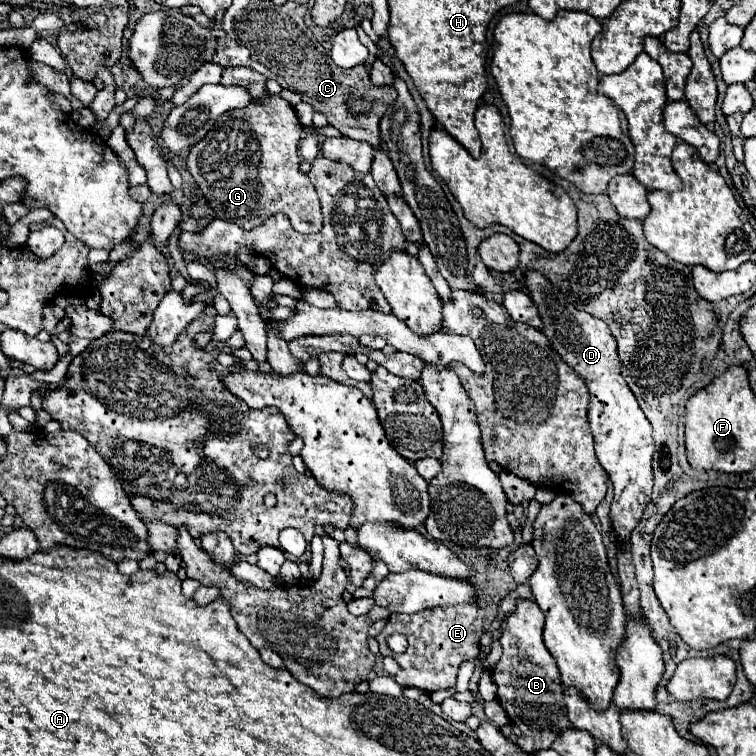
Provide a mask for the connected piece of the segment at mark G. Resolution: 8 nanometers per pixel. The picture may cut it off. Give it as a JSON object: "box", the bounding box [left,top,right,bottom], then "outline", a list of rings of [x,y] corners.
{"box":[186,68,322,234],"outline":[[[226,68],[222,84],[244,86],[248,88],[248,94],[260,102],[226,112],[204,140],[190,148],[186,166],[208,200],[208,206],[214,210],[216,218],[234,222],[244,230],[252,230],[272,214],[284,212],[296,231],[304,234],[320,232],[322,214],[318,194],[308,176],[298,170],[302,124],[296,110],[280,94],[268,94],[266,78],[252,68]]]}

